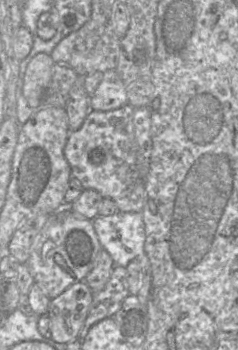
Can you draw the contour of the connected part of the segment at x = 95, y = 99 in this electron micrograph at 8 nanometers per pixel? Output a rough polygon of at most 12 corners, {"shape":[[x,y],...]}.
{"shape":[[115,70],[104,72],[90,107],[110,111],[128,104]]}

